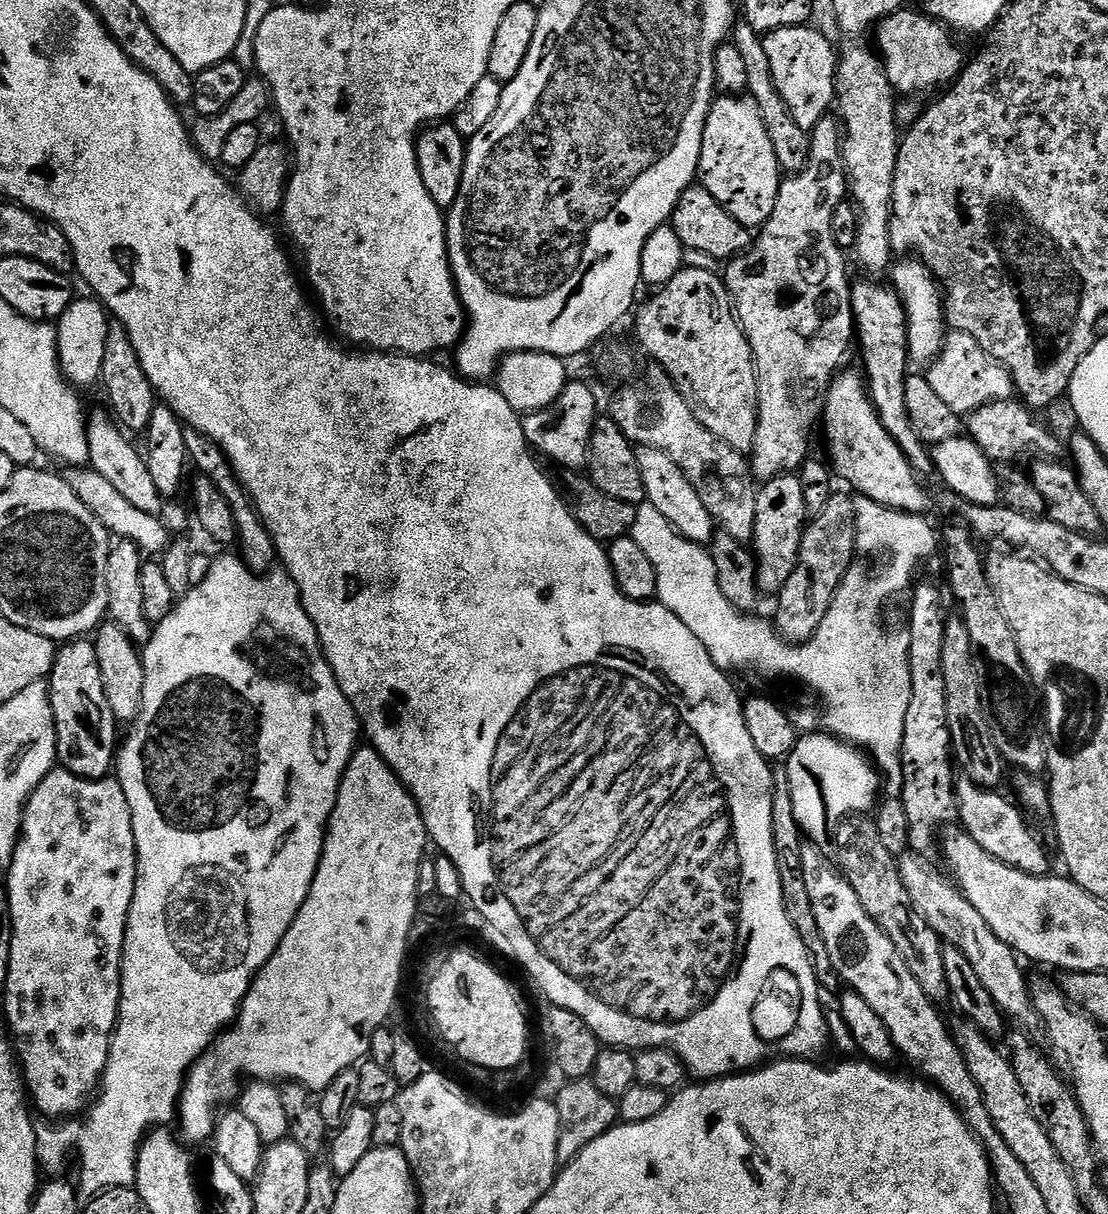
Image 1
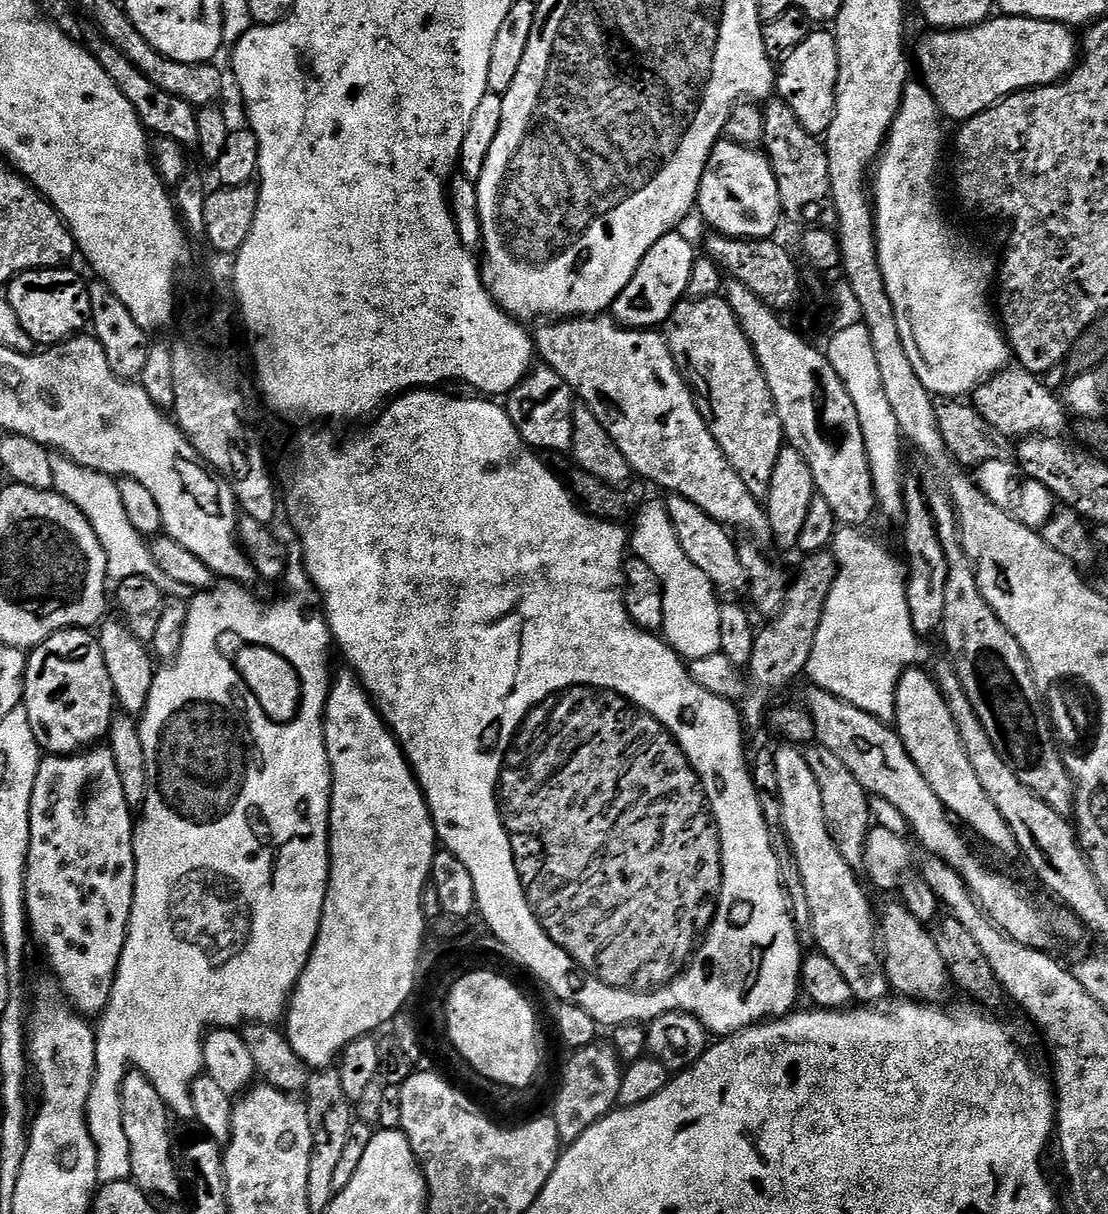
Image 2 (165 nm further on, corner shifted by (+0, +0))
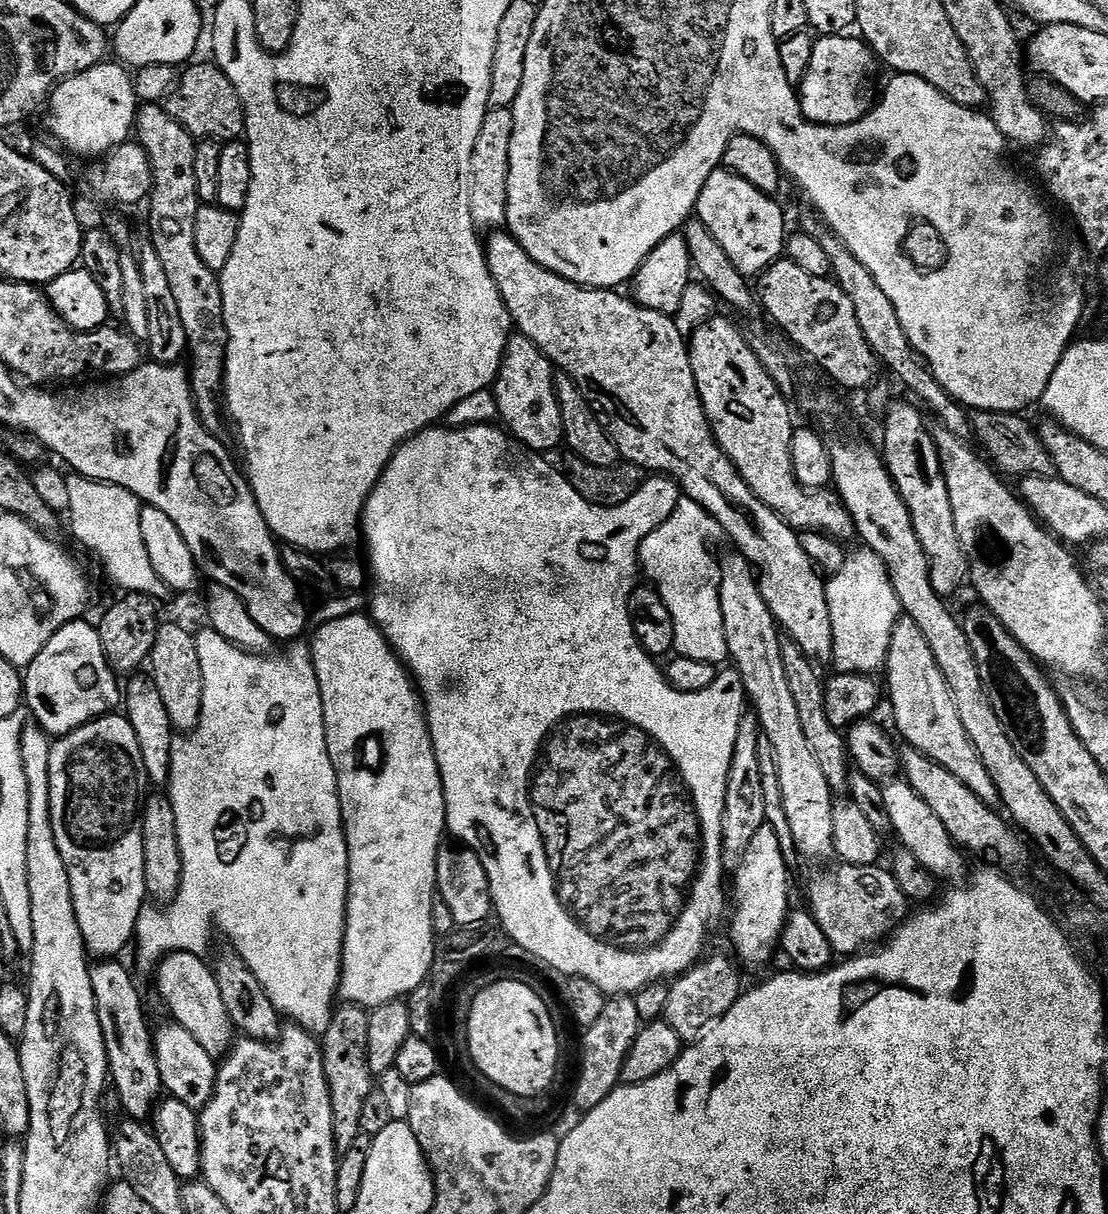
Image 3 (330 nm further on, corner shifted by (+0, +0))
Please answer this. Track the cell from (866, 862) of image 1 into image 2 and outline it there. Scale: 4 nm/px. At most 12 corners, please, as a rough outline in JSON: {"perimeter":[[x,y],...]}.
{"perimeter":[[826,746],[804,752],[838,854],[863,869],[870,794]]}

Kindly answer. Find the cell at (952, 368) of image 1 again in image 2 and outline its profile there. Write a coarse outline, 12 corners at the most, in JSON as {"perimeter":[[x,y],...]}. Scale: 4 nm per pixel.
{"perimeter":[[1009,366],[974,407],[1009,438],[1063,433],[1065,405]]}

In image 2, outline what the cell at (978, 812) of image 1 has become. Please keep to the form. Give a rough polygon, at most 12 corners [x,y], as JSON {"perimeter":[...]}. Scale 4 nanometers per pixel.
{"perimeter":[[907,668],[894,728],[930,790],[992,847],[1014,830],[978,782],[933,673]]}

